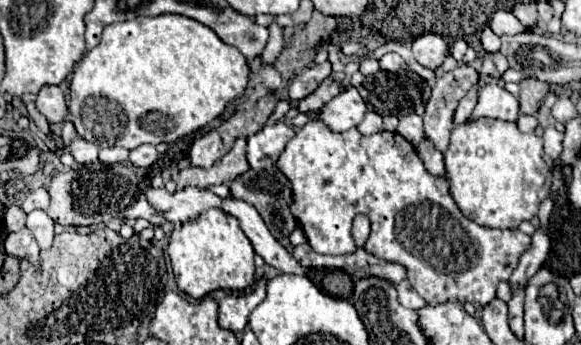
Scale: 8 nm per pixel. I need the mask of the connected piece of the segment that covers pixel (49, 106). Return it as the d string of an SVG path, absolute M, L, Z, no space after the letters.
M45 85L37 95L37 109L47 117L49 123L63 123L67 117L65 95L59 87Z

